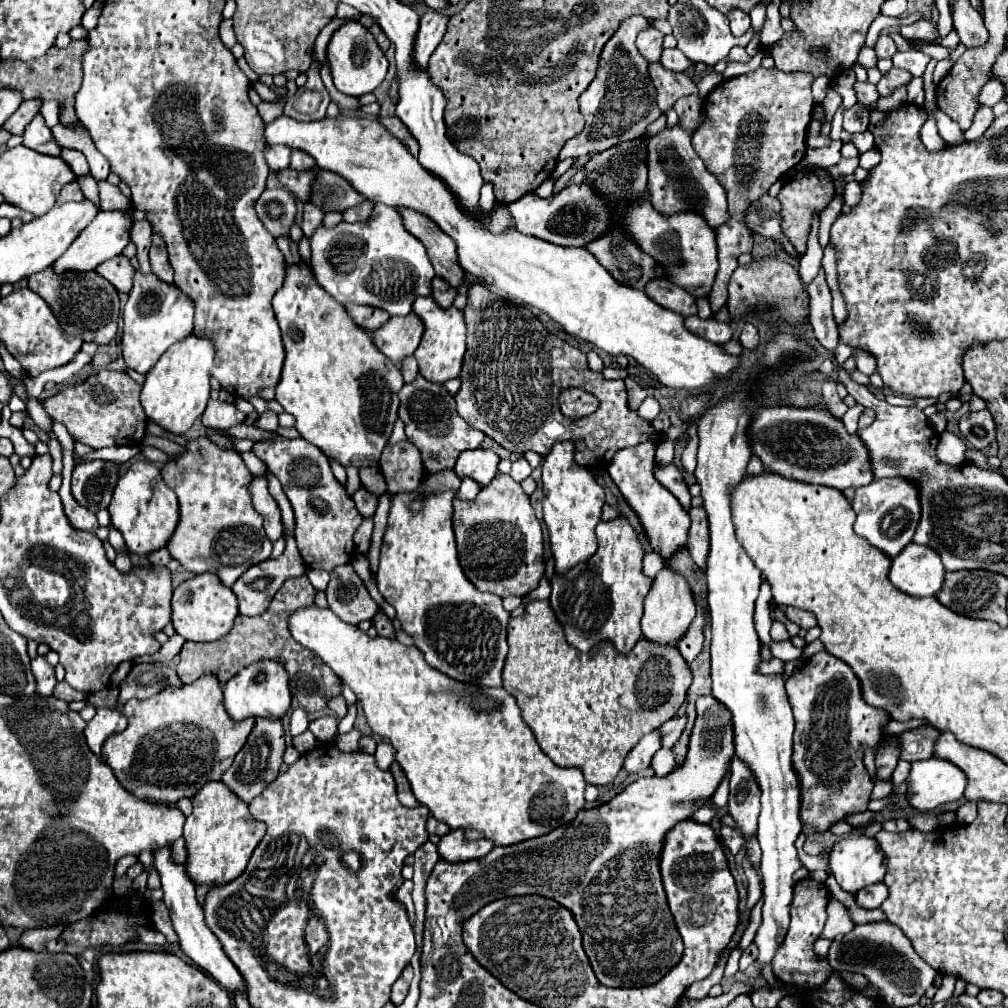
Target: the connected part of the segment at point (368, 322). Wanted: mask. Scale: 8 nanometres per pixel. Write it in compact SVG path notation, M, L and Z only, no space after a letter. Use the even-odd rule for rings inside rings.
M345 303L343 305L345 311L349 313L349 317L363 329L367 331L373 331L377 327L381 327L389 315L377 307L365 307L365 305L357 305L357 303Z

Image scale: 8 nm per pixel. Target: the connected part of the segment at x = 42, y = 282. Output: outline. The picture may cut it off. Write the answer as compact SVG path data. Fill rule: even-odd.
M49 267L29 277L29 289L47 301L65 333L81 335L83 341L95 341L97 345L107 345L115 337L119 317L119 295L115 287L109 281L101 279L101 275L97 275L95 271L53 275L53 269Z

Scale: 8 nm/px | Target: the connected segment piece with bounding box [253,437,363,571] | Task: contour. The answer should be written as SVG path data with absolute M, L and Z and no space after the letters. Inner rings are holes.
M275 437L259 441L255 443L253 453L281 481L283 491L293 505L295 541L305 565L309 569L333 571L333 567L349 563L355 553L353 535L361 525L363 517L359 515L353 499L349 499L345 487L333 477L331 463L325 457L325 453L301 437Z

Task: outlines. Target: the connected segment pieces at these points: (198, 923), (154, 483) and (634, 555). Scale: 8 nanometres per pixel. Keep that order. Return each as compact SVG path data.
M157 847L157 851L153 851L153 869L159 873L161 877L161 885L163 885L163 903L167 905L171 919L173 919L173 927L179 935L179 943L181 949L193 959L193 963L197 967L201 967L203 971L207 971L221 987L229 989L229 991L245 991L245 983L237 971L237 967L227 959L219 939L209 931L209 927L205 925L203 919L203 909L195 899L195 885L191 883L189 875L185 875L185 865L179 865L171 859L171 847Z
M135 461L127 473L117 479L107 511L111 515L111 525L121 531L129 551L137 555L147 555L165 547L179 521L177 495L165 485L159 469L149 461Z
M619 517L613 521L599 523L599 549L587 561L579 563L565 575L551 579L551 607L557 621L563 627L565 639L575 649L587 653L601 641L611 641L619 653L627 653L641 639L641 615L643 599L651 589L651 579L643 575L643 547L637 533Z

